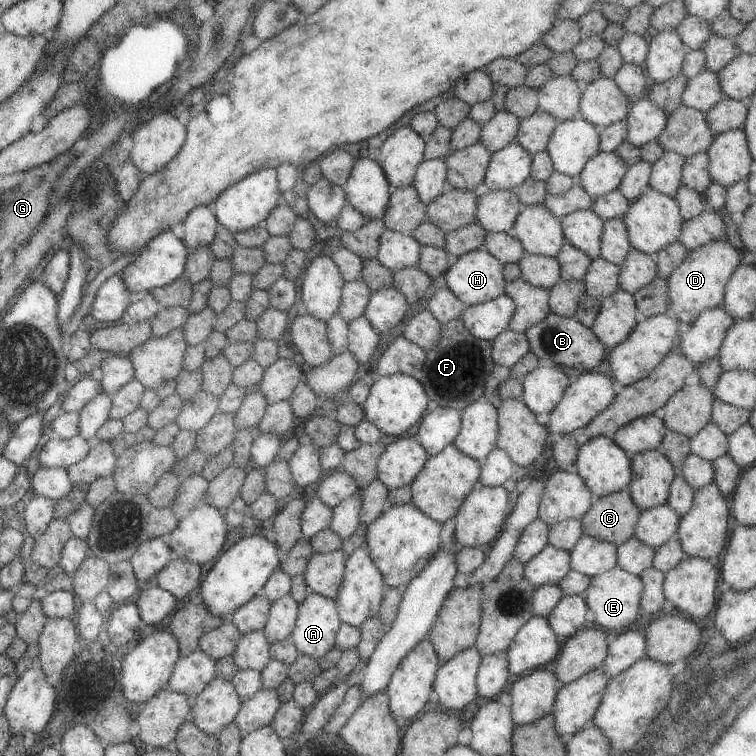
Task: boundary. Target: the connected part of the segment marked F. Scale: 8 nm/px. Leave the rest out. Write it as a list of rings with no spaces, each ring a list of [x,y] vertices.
[[[454,319],[440,326],[439,342],[425,354],[422,371],[428,401],[439,404],[438,407],[450,407],[462,411],[469,404],[481,399],[485,380],[494,368],[490,358],[491,341],[474,338],[465,330],[460,319]]]

